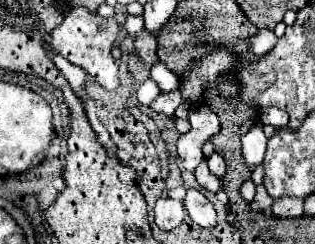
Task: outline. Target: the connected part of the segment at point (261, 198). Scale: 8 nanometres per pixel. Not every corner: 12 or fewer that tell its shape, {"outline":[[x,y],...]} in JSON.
{"outline":[[256,188],[254,202],[266,210],[272,206],[274,198],[268,196],[266,188]]}

